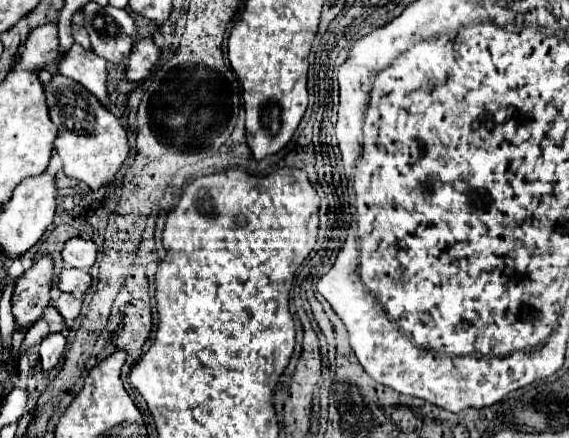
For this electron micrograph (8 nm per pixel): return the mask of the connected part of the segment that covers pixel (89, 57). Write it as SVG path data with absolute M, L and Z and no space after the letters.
M73 44L57 62L57 72L63 76L69 76L89 88L101 104L107 104L107 60L97 56L93 50L85 50L79 44Z

